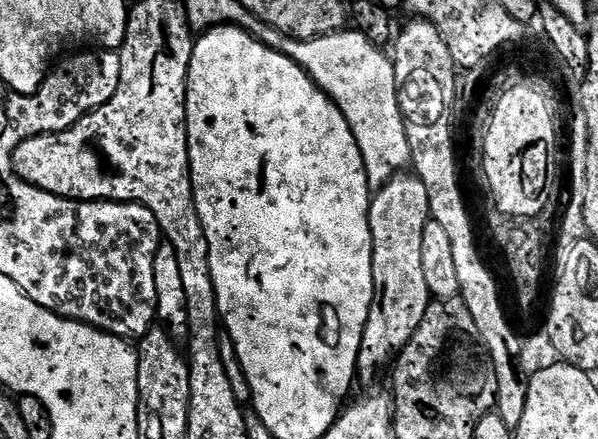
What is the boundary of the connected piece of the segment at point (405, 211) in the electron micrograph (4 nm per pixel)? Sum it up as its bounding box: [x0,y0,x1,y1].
[356,174,430,380]

